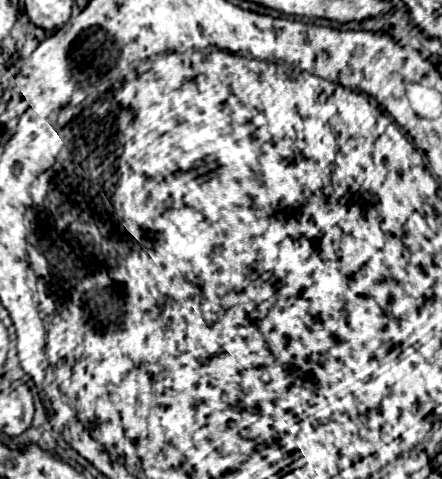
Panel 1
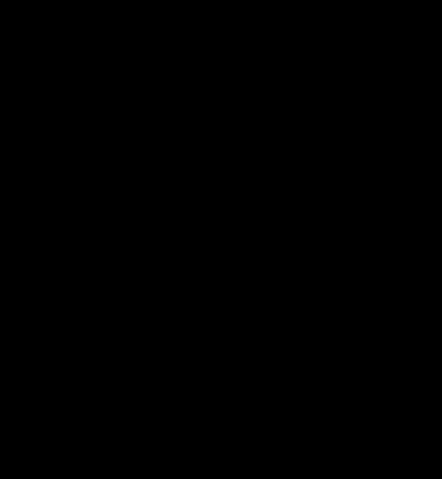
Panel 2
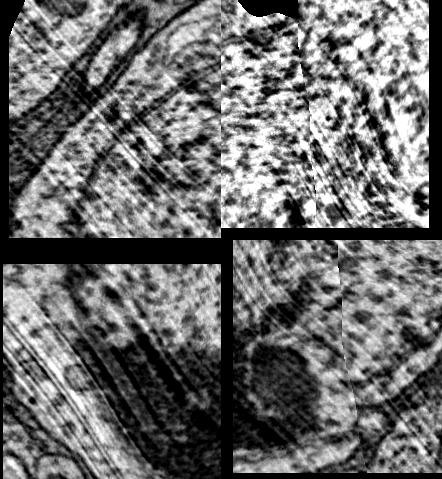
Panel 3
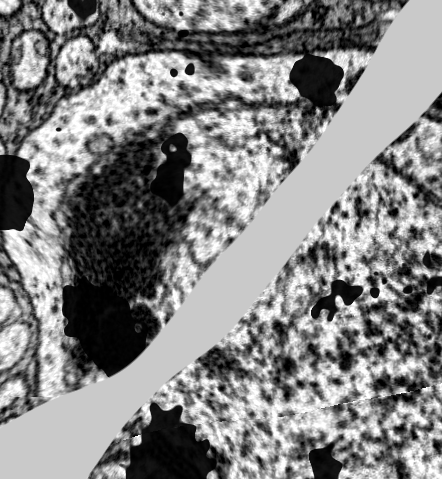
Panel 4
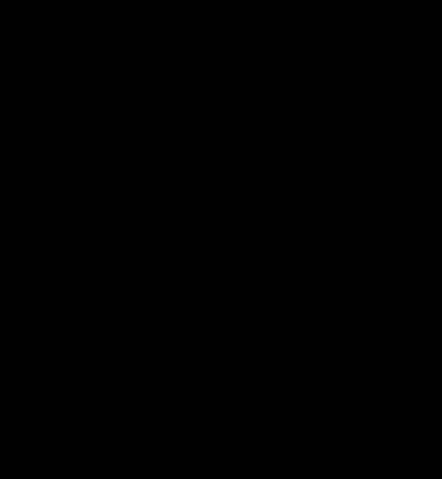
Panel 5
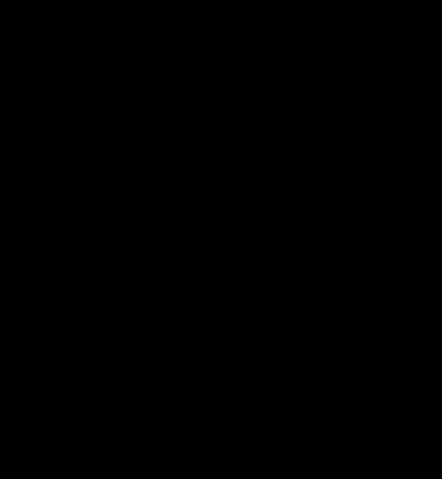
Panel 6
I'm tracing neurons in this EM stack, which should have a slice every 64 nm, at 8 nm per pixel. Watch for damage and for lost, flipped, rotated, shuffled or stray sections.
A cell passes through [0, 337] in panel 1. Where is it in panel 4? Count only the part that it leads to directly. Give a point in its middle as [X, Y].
[10, 345]

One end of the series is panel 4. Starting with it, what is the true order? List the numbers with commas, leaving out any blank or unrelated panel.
4, 3, 1

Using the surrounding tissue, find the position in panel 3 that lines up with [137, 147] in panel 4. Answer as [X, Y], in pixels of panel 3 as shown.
[99, 354]

